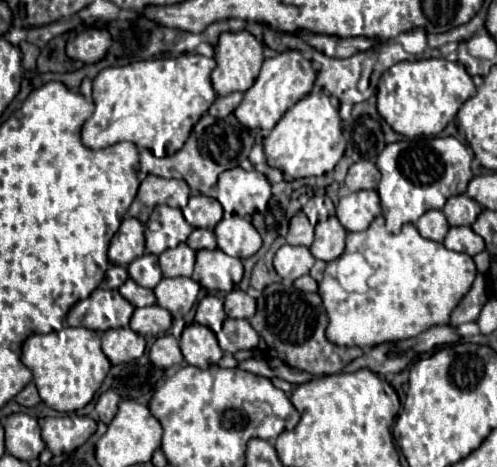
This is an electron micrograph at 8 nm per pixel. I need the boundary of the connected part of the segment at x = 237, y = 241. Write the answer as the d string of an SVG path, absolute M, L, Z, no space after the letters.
M238 215L224 217L216 229L214 229L218 249L222 249L230 257L252 257L260 247L262 239L260 233L254 229L254 225Z

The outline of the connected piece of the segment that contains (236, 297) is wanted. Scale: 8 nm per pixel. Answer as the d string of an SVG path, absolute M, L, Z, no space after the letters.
M234 289L226 295L224 299L224 309L228 313L228 317L242 317L242 319L250 319L254 313L256 313L256 301L240 291L240 289Z

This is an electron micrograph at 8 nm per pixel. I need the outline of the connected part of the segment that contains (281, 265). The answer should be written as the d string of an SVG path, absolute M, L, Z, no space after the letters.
M282 245L276 255L274 255L274 269L278 275L290 277L292 281L306 275L310 267L314 265L314 257L308 247L292 247L292 245Z

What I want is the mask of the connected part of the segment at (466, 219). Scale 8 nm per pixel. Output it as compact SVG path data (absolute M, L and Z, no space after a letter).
M454 195L452 199L448 199L442 211L452 227L472 225L480 213L480 205L474 199L468 199L468 195Z

